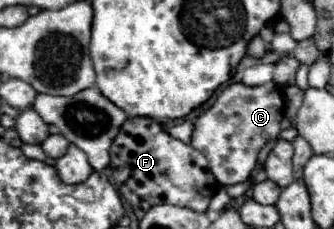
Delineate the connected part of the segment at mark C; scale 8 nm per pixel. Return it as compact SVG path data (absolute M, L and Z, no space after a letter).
M267 82L255 88L249 88L245 84L229 84L217 96L215 104L197 118L191 146L205 154L219 184L239 184L251 176L253 168L257 166L261 148L281 132L281 118L283 92L275 82Z

